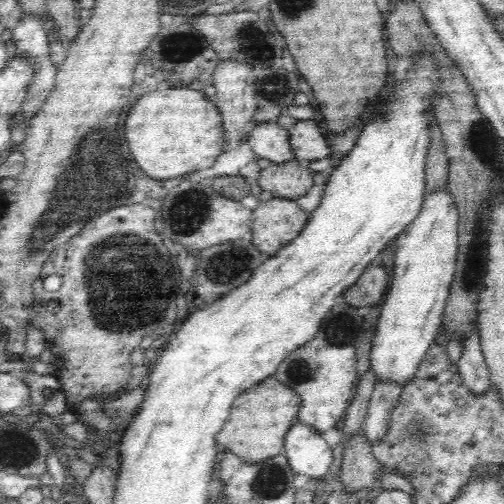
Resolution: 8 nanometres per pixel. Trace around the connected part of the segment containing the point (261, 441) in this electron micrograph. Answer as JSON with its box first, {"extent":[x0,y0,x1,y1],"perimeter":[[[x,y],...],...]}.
{"extent":[217,376,300,464],"perimeter":[[[271,376],[242,392],[231,406],[226,424],[218,432],[217,442],[224,446],[224,450],[240,456],[245,463],[254,464],[268,460],[284,450],[284,440],[288,429],[296,421],[300,399],[293,388]]]}

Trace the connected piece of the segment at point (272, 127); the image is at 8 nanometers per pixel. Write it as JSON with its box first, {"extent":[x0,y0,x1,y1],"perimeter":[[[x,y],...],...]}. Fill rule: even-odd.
{"extent":[247,122,294,164],"perimeter":[[[276,122],[258,123],[249,132],[247,143],[258,158],[266,158],[274,164],[286,163],[294,158],[289,132]]]}

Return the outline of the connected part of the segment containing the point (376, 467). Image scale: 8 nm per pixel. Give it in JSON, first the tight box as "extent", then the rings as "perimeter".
{"extent":[340,426,381,494],"perimeter":[[[363,426],[356,437],[345,446],[341,469],[340,482],[345,492],[354,494],[364,488],[374,488],[380,478],[381,464],[372,455],[372,447],[364,437]]]}

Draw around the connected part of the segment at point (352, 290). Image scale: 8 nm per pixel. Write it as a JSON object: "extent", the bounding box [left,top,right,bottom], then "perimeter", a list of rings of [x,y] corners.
{"extent":[343,263,388,309],"perimeter":[[[370,263],[360,278],[343,292],[343,297],[348,305],[355,306],[356,309],[362,306],[374,308],[374,305],[382,302],[386,288],[388,288],[388,272],[384,264]]]}

